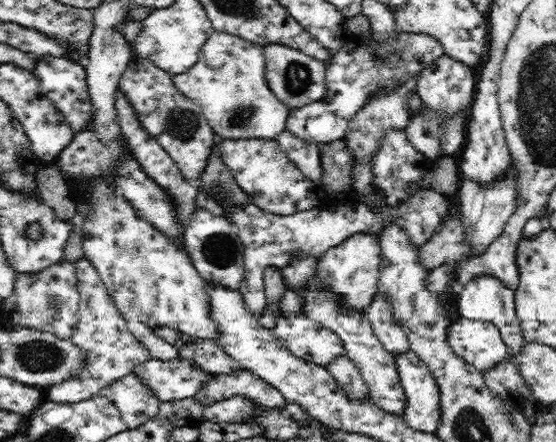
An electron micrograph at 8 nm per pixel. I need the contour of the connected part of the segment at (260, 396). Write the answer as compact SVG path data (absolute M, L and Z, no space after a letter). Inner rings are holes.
M246 367L211 375L200 392L195 394L194 399L200 402L200 406L208 407L234 396L249 400L253 406L261 408L263 412L266 410L282 412L290 404L279 390L270 383L264 382L264 379Z

